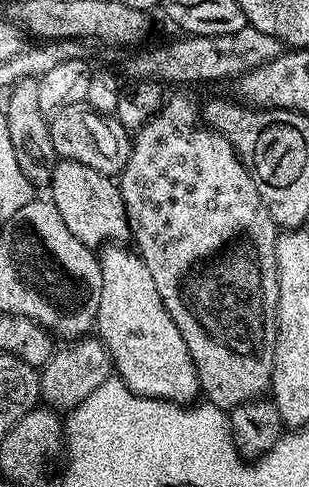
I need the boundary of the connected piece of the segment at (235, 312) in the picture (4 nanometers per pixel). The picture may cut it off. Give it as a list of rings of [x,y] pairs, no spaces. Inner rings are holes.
[[[176,94],[167,99],[159,112],[148,121],[141,130],[135,131],[130,160],[126,160],[126,168],[118,176],[120,199],[128,213],[128,228],[134,249],[150,268],[150,277],[158,288],[158,296],[162,296],[162,304],[166,304],[166,312],[178,324],[178,332],[182,332],[182,340],[186,340],[186,348],[194,360],[194,368],[198,372],[200,389],[203,397],[219,410],[230,412],[238,404],[249,402],[255,398],[265,397],[272,385],[272,369],[274,368],[274,352],[276,351],[276,313],[278,312],[278,272],[276,271],[276,235],[278,227],[270,216],[266,204],[262,204],[262,196],[258,196],[258,188],[254,188],[254,180],[247,168],[236,154],[236,150],[216,130],[210,130],[201,124],[202,110],[188,94]]]

